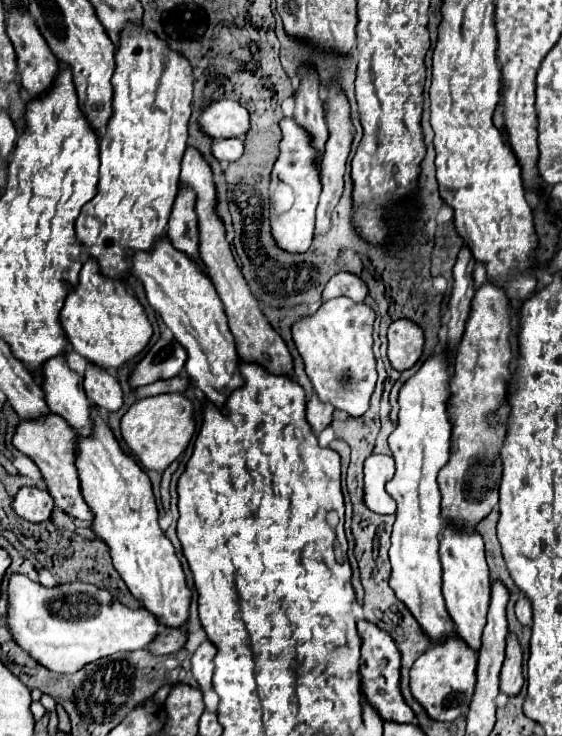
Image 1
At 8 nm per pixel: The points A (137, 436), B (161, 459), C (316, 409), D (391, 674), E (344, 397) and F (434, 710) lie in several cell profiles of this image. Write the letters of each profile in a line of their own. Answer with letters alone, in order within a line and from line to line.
A B
C
D
E
F

